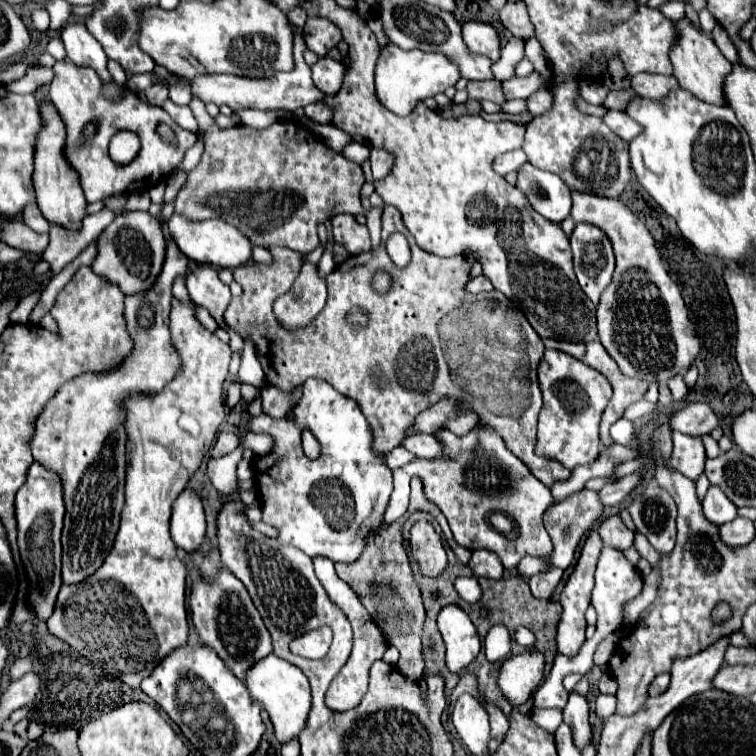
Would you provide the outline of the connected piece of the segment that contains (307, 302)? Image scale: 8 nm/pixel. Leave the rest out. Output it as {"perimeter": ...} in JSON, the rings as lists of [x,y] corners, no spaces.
{"perimeter":[[[306,262],[291,289],[273,304],[273,312],[283,326],[297,330],[323,309],[327,299],[326,280],[318,275],[317,264]]]}

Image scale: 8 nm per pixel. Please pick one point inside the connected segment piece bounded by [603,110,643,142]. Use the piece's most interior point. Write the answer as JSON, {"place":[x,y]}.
{"place":[619,122]}

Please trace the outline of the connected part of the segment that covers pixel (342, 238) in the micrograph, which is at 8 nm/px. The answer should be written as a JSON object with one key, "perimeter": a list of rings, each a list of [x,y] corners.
{"perimeter":[[[339,214],[337,218],[333,218],[333,238],[349,254],[361,254],[371,250],[367,226],[359,224],[353,214]]]}

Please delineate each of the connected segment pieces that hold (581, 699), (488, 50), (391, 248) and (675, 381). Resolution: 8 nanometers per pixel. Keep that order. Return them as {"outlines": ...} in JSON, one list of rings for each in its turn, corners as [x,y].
{"outlines":[[[[571,692],[569,702],[563,710],[563,720],[573,728],[575,744],[583,748],[591,740],[591,724],[589,724],[589,702],[585,696]]],[[[465,22],[463,24],[463,40],[467,44],[467,48],[475,54],[483,54],[487,58],[491,58],[493,62],[499,60],[499,50],[501,50],[501,42],[497,32],[483,22]]],[[[393,233],[385,243],[385,249],[390,255],[394,264],[399,267],[405,267],[411,260],[411,251],[406,237],[399,233]]],[[[675,376],[675,378],[671,378],[671,380],[667,382],[667,386],[669,386],[669,390],[671,390],[675,402],[681,402],[681,400],[685,398],[685,394],[687,394],[687,386],[685,386],[685,382],[683,382],[683,376]]]]}

